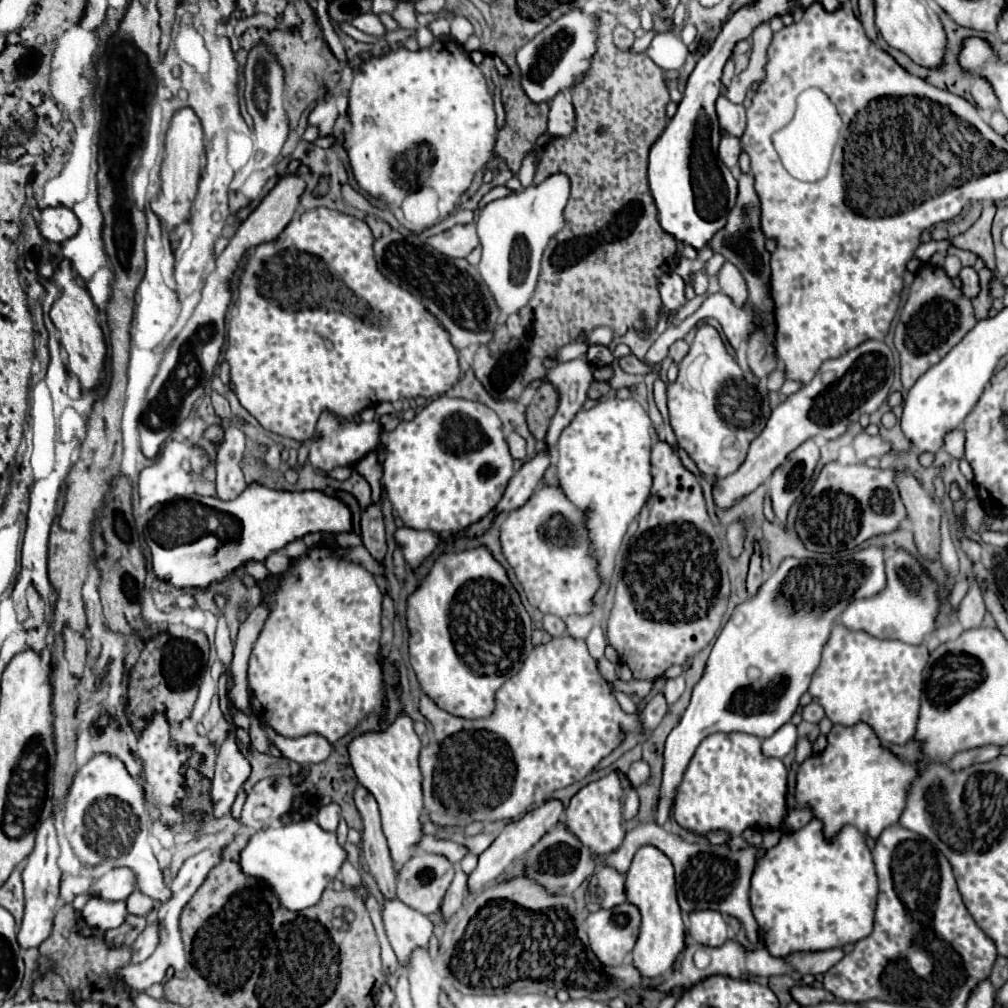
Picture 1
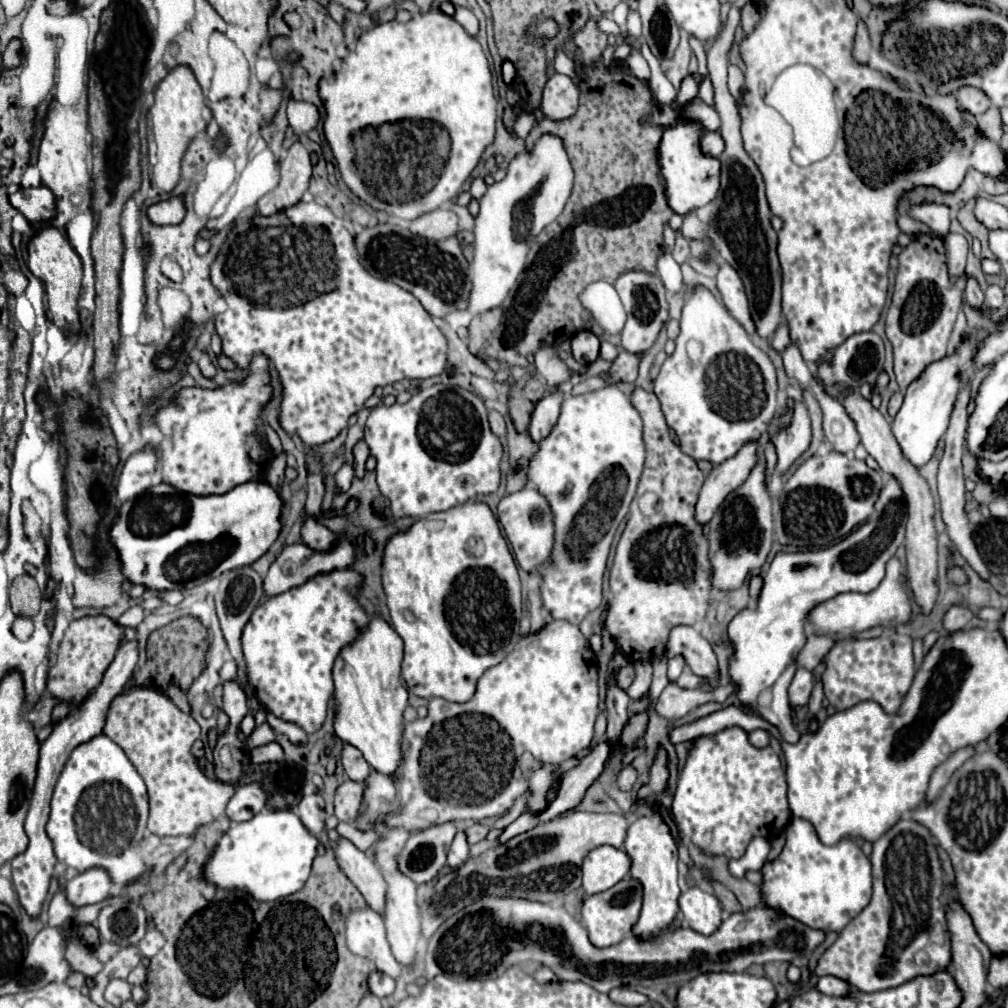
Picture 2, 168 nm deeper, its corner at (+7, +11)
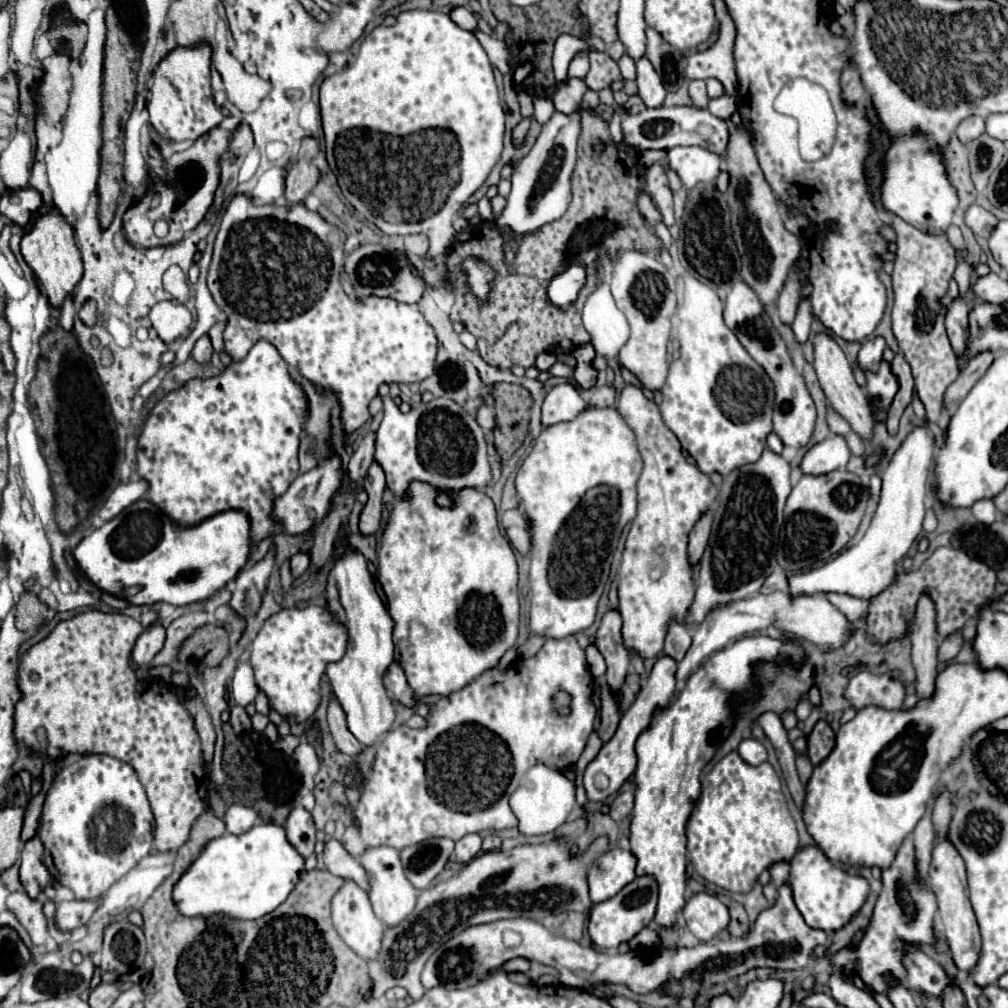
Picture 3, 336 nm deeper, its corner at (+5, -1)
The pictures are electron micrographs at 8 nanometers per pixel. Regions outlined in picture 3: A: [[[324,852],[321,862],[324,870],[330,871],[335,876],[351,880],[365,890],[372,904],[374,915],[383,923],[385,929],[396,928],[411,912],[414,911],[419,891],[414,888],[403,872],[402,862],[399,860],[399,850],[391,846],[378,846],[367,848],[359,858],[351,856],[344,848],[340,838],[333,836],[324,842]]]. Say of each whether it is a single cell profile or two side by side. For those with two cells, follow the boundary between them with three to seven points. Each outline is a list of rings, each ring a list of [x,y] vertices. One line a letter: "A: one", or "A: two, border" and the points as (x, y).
A: two, border (357, 858), (357, 861), (366, 872), (369, 882), (367, 892)

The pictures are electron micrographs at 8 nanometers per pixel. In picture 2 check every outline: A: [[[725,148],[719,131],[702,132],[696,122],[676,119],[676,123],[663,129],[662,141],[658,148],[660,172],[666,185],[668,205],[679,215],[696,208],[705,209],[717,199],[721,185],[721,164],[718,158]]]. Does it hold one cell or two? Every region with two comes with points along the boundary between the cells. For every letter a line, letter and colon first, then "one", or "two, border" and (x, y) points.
A: two, border (702, 132), (698, 136), (699, 149), (704, 154), (717, 159)

